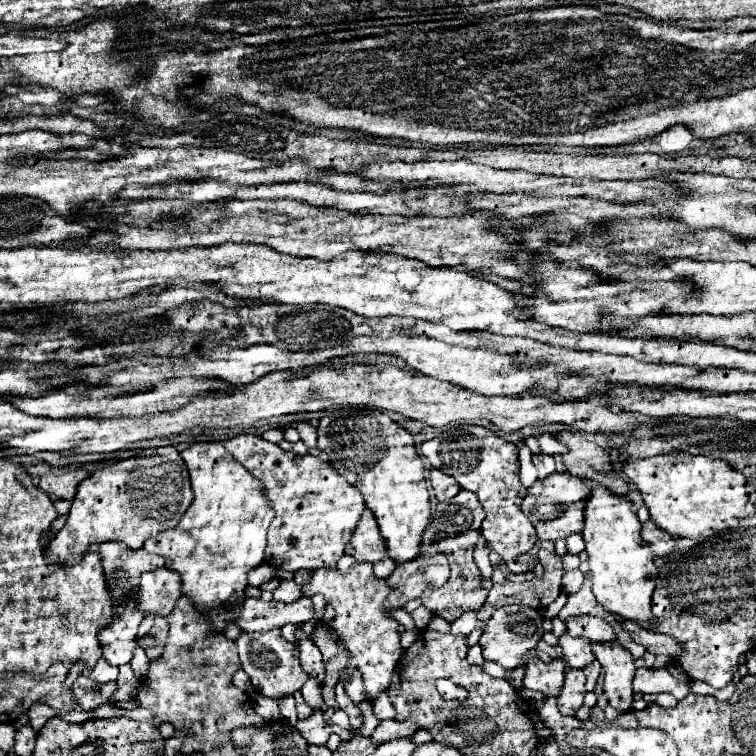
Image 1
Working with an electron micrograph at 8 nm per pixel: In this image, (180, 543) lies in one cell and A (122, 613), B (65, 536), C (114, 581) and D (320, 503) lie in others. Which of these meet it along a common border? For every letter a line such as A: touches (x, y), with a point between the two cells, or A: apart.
A: touches (179, 576)
B: touches (187, 507)
C: touches (155, 554)
D: touches (247, 470)

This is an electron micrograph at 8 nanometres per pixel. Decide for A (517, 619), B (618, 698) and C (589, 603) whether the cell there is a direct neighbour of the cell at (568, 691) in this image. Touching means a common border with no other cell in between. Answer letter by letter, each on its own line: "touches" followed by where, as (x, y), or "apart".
A: apart
B: apart
C: apart

